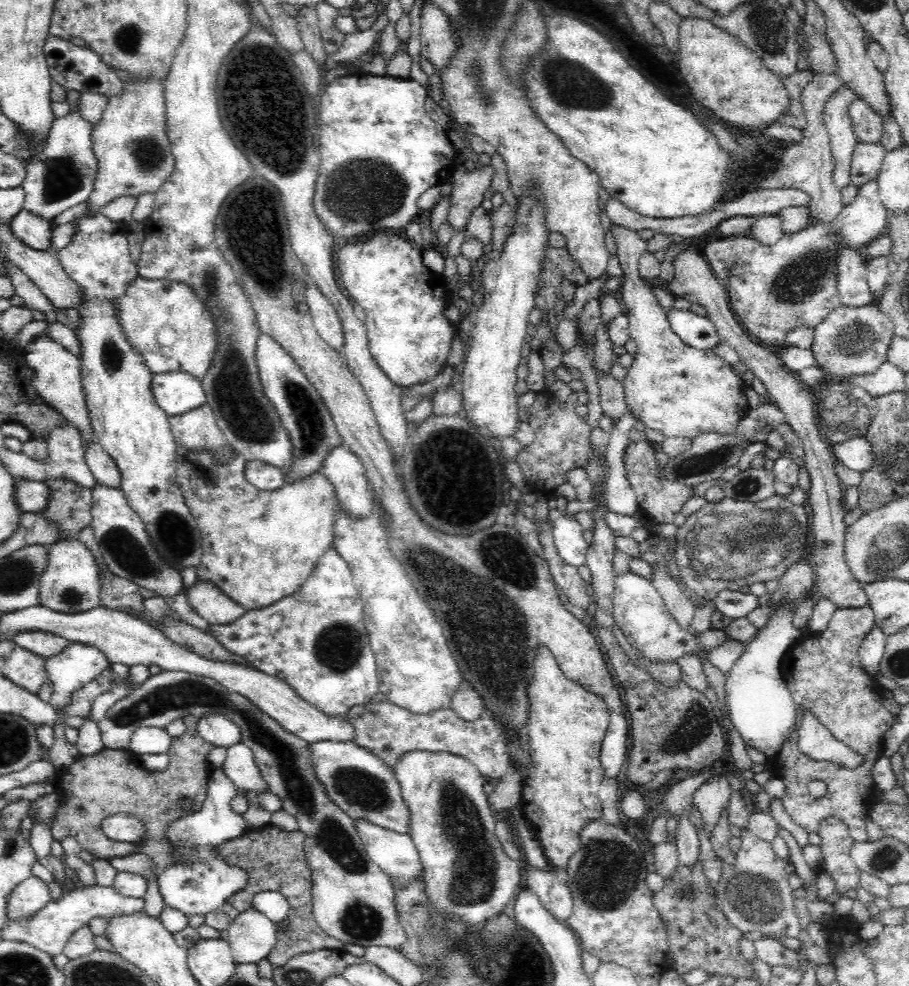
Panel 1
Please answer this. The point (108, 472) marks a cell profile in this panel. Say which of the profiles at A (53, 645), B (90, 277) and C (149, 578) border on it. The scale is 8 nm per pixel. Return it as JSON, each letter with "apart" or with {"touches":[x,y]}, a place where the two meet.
{"A":"apart","B":{"touches":[113,460]},"C":{"touches":[109,486]}}

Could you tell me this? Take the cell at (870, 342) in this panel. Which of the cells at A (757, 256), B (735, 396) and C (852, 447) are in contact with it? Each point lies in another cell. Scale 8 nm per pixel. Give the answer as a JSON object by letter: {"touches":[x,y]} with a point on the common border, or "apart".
{"A":{"touches":[828,315]},"B":"apart","C":"apart"}

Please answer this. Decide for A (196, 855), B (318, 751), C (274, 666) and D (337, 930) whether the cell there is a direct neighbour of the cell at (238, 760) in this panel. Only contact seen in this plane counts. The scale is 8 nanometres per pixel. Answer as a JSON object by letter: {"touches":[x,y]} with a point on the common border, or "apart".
{"A":{"touches":[230,780]},"B":"apart","C":"apart","D":{"touches":[257,765]}}

